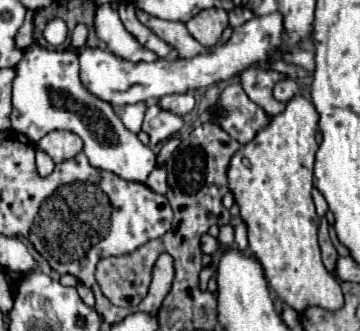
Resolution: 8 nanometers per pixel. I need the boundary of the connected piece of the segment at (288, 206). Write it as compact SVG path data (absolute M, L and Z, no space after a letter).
M295 95L287 101L285 111L271 117L269 125L259 129L259 133L247 145L241 145L239 151L231 157L227 179L229 191L235 197L235 203L241 209L241 219L249 231L249 249L261 263L269 287L277 293L277 297L293 307L295 311L303 311L311 305L323 307L327 311L337 311L343 307L343 293L337 279L325 269L319 253L317 243L317 229L319 217L315 215L315 205L311 199L313 189L313 161L319 149L317 145L317 127L319 127L319 113L315 105L305 99L303 95Z

